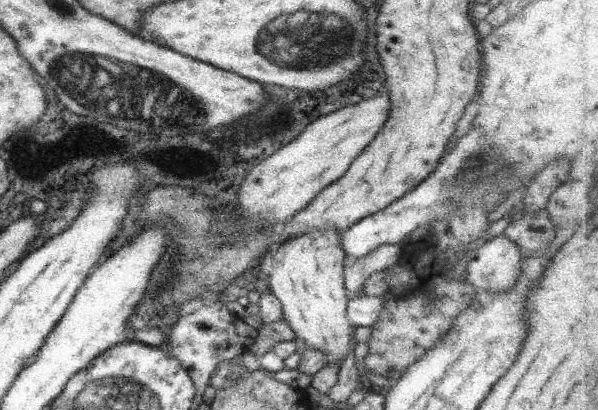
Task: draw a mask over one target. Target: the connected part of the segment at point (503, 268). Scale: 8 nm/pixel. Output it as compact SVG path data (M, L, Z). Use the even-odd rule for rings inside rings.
M504 235L468 251L465 260L468 262L467 280L479 291L501 293L512 289L523 273L519 247Z

